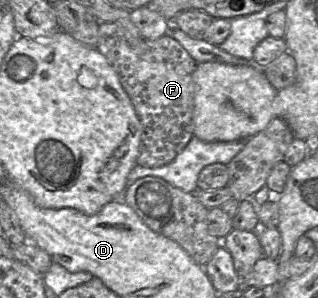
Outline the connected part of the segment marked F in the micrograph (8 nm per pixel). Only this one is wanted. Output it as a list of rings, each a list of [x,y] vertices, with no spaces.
[[[116,23],[98,25],[97,50],[105,56],[128,94],[141,123],[137,165],[156,168],[166,165],[183,151],[193,134],[192,75],[198,63],[171,35],[131,46]]]

